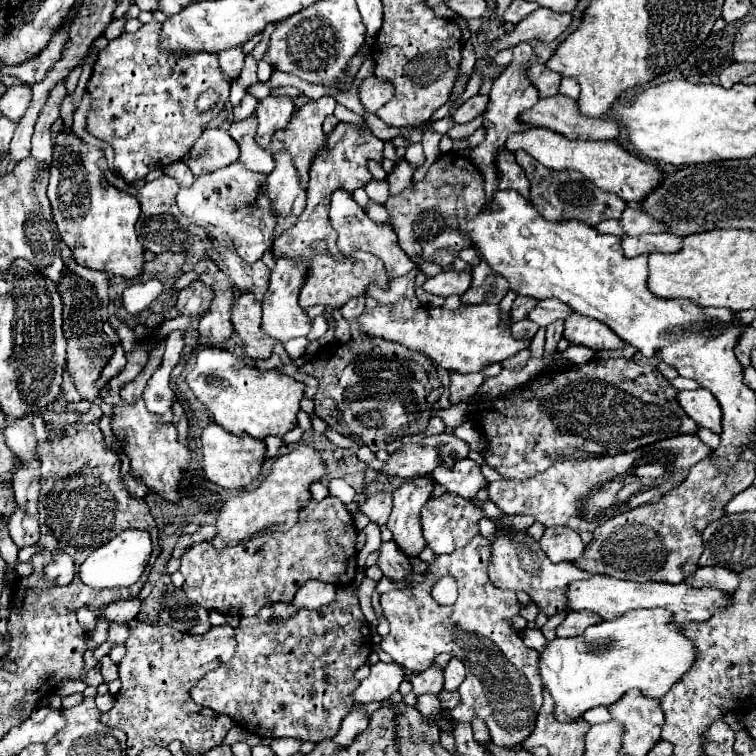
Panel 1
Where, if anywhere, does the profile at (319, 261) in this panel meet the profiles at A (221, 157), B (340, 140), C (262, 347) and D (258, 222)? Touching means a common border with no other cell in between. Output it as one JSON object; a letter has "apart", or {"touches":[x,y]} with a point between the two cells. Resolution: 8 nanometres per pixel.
{"A":"apart","B":{"touches":[327,250]},"C":"apart","D":"apart"}

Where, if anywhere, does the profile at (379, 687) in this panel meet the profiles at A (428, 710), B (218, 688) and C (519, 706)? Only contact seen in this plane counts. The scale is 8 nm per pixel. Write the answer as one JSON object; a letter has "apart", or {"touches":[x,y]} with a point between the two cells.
{"A":"apart","B":{"touches":[353,691]},"C":{"touches":[399,664]}}

